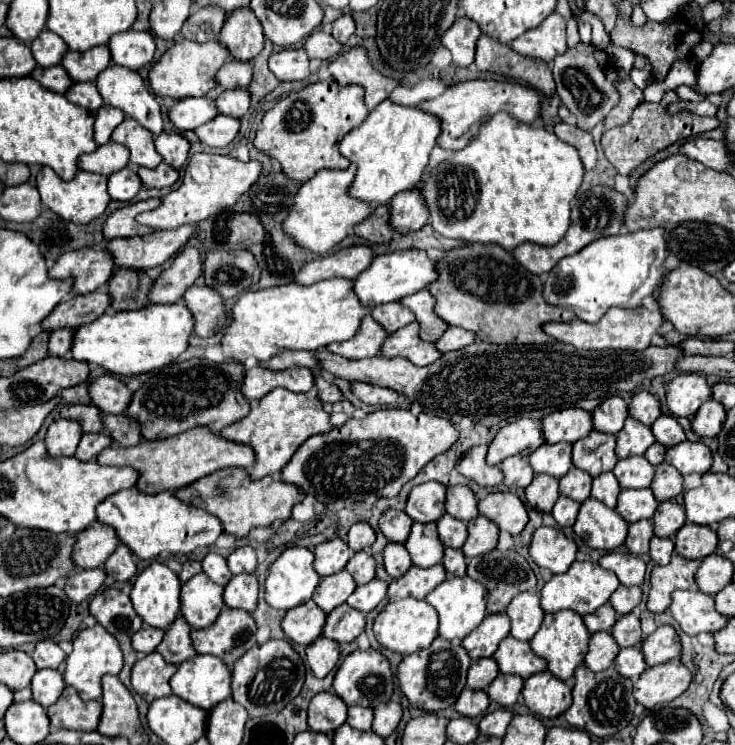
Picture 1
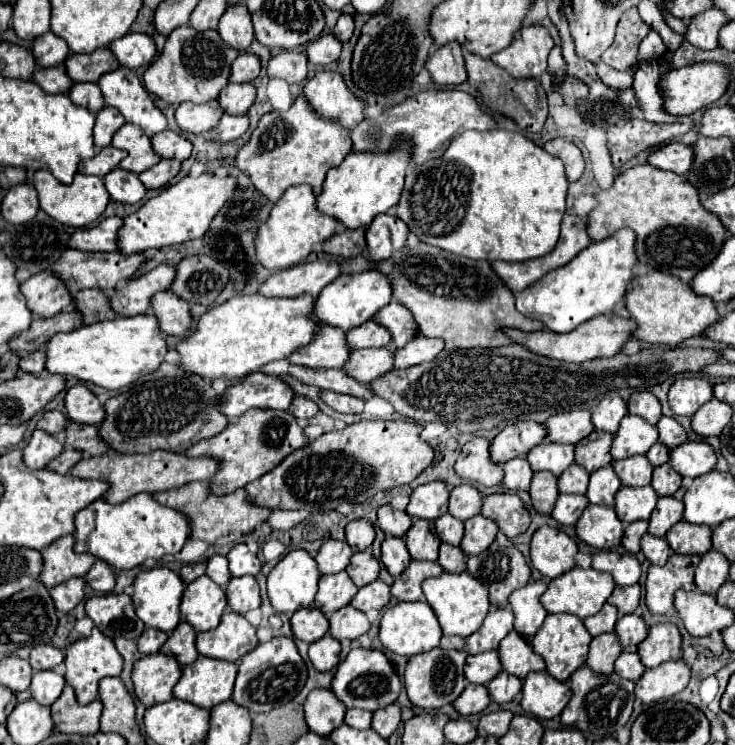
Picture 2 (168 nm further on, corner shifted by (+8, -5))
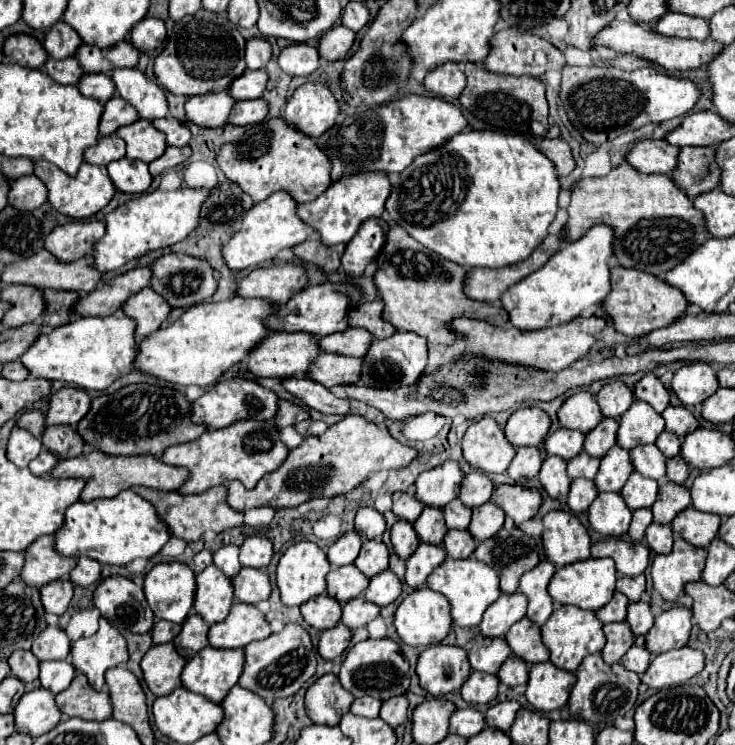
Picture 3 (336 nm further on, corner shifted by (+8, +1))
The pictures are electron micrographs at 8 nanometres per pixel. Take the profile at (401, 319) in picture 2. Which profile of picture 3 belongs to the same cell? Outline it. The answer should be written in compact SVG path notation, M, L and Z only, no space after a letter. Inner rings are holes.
M378 291L371 303L361 303L357 309L349 313L349 325L351 327L365 327L369 329L377 339L387 339L395 333L393 325L387 325L383 321L383 300Z

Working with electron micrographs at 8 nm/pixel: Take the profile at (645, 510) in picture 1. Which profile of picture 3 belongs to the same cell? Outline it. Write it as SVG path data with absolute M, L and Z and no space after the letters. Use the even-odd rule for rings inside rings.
M631 473L625 487L621 489L621 497L625 499L625 503L631 511L651 507L657 497L657 481L647 479L639 473Z

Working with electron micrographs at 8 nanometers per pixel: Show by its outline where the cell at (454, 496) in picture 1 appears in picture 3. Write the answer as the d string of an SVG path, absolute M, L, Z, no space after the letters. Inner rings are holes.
M471 471L461 481L459 499L463 501L463 505L467 505L469 509L473 509L473 507L479 507L479 505L487 503L489 497L491 497L491 493L493 493L493 489L495 489L495 485L491 483L491 479L485 473Z

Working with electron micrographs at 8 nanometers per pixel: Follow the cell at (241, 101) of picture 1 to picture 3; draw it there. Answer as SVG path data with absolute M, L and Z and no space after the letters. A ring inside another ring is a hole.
M257 69L257 71L245 71L241 77L237 77L231 87L229 95L235 101L247 101L247 99L259 99L265 91L267 85L267 71Z

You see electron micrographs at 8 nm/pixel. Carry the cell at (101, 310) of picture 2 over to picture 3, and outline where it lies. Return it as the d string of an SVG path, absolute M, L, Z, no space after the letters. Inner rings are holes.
M45 291L47 301L47 317L43 319L43 325L67 325L75 321L79 315L75 313L75 303L79 301L79 293L67 293L67 291Z

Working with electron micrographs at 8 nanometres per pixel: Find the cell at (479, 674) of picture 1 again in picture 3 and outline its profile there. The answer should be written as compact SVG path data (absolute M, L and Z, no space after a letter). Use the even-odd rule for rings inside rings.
M477 635L475 641L469 643L465 649L467 649L471 669L479 671L479 673L489 673L489 675L497 675L501 663L511 653L505 639L495 637L489 641L489 637L481 637L481 635ZM491 669L497 669L497 671L491 671Z

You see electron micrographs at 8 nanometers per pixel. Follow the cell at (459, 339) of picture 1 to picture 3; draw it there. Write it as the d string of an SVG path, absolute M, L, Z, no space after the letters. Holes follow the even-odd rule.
M397 331L389 339L373 339L367 355L363 357L363 369L361 369L361 385L375 387L375 389L397 389L413 385L415 379L423 373L427 365L427 339L419 337L415 333Z

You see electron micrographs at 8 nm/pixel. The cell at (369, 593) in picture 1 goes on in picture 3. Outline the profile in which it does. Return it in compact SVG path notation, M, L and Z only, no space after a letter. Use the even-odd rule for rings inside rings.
M383 571L379 575L375 575L369 581L369 587L363 591L363 597L379 607L393 603L401 593L401 581L395 573L391 571Z

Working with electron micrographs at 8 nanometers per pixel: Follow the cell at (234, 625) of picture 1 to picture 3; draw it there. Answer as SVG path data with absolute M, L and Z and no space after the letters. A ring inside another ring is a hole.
M235 603L225 621L211 625L209 645L219 649L245 647L251 641L265 639L269 633L269 623L255 605Z

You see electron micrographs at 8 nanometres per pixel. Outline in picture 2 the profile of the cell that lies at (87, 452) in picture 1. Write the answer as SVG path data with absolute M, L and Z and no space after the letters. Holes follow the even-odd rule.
M63 451L59 453L55 459L51 459L47 463L47 469L49 471L55 471L55 473L61 473L61 475L69 475L71 467L81 459L83 455L79 455L79 451Z

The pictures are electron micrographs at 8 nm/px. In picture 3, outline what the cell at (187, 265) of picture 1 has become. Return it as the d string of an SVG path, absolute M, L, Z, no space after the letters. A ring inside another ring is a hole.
M151 267L131 269L111 281L101 283L93 293L83 295L75 305L81 317L105 317L123 309L127 299L151 283Z

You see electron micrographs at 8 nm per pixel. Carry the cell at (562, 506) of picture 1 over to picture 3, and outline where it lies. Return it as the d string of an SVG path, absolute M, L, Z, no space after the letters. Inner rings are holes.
M575 479L571 483L569 495L567 495L567 505L573 513L583 513L589 509L589 505L593 503L593 499L597 497L597 489L595 483L589 479Z

